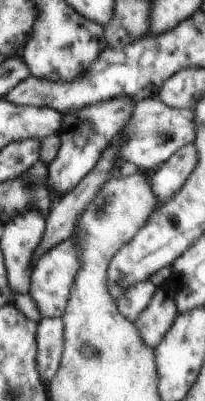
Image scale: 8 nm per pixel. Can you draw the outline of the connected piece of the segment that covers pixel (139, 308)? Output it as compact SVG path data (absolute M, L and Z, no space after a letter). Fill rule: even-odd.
M151 280L135 284L127 289L116 302L117 310L134 324L143 310L150 304L156 290L157 286Z

